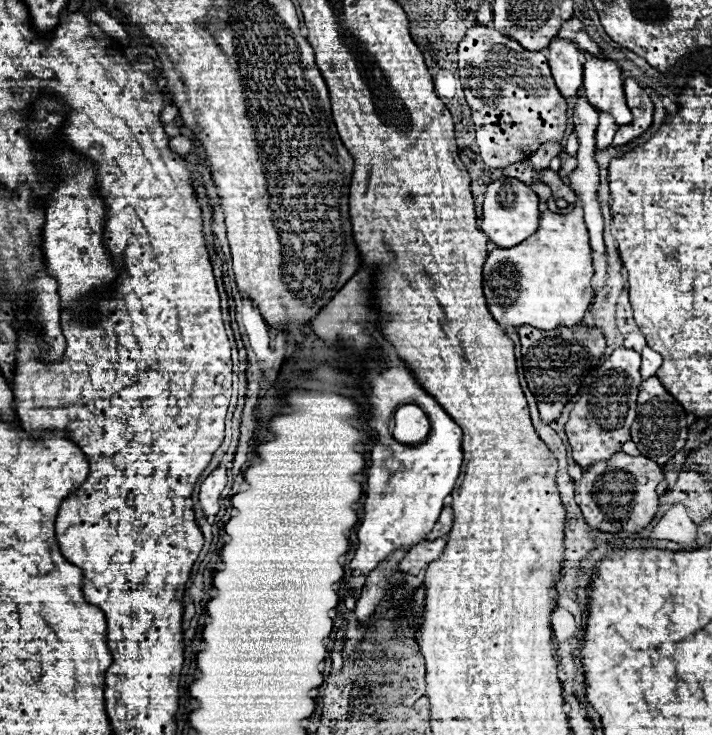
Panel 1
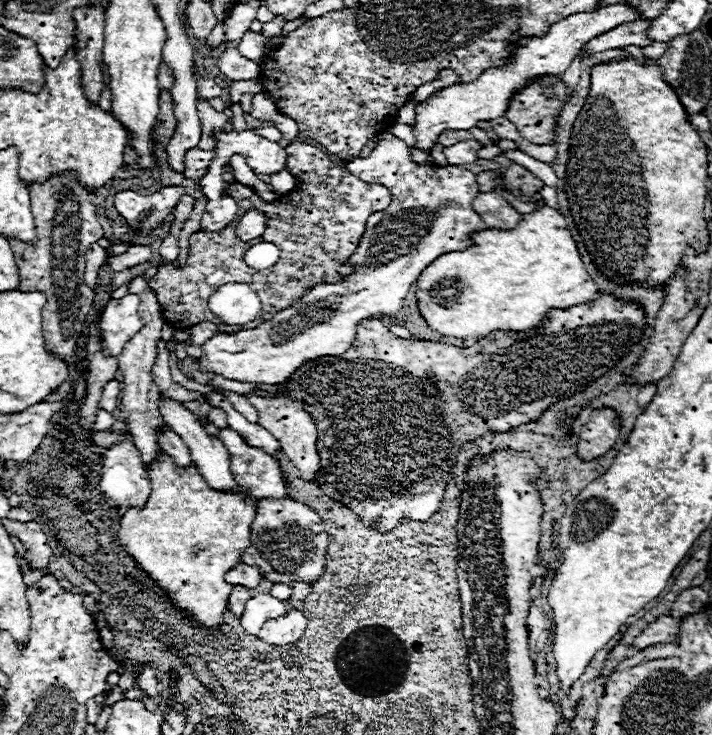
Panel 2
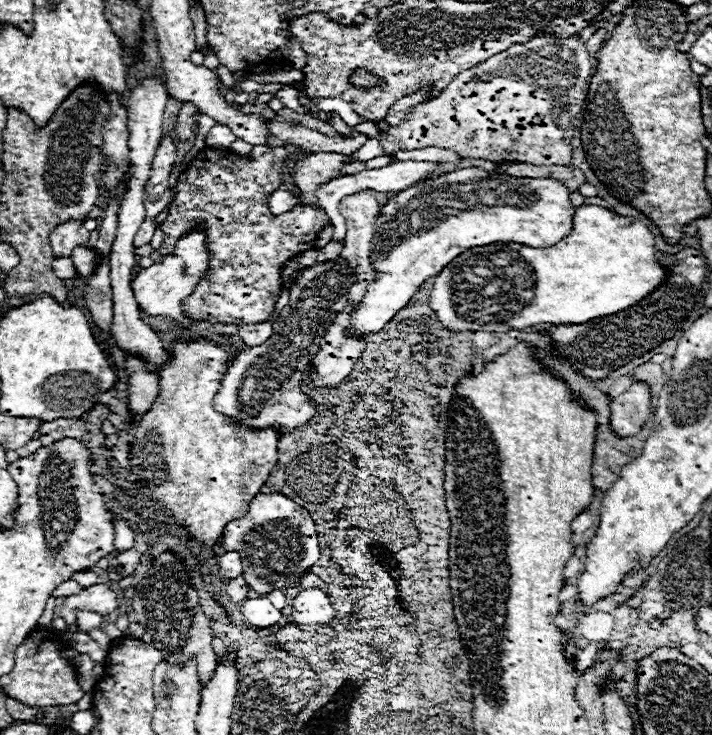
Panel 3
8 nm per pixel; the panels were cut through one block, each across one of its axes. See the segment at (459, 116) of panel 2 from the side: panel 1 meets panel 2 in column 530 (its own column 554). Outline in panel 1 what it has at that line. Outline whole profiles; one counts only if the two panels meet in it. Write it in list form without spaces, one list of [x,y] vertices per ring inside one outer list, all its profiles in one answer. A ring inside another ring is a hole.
[[[556,36],[548,46],[548,64],[562,96],[576,96],[578,88],[582,86],[582,64],[580,50],[576,48],[576,44],[570,44],[570,40]]]

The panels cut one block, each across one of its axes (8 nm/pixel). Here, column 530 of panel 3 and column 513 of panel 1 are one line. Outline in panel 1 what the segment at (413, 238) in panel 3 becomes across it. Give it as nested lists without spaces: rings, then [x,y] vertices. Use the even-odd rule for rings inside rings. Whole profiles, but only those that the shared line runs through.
[[[500,178],[492,182],[484,194],[484,206],[482,206],[482,222],[480,228],[488,234],[488,238],[502,246],[512,248],[520,242],[524,242],[528,236],[532,236],[538,228],[538,196],[532,192],[530,186],[516,178]]]

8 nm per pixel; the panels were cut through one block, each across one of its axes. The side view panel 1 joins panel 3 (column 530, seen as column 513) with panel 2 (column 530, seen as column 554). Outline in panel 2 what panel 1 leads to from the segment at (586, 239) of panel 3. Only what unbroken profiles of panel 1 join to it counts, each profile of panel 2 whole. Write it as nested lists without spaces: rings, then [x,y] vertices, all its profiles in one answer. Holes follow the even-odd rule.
[[[542,206],[540,210],[526,214],[526,218],[522,218],[516,228],[510,230],[500,230],[500,228],[488,228],[488,232],[474,232],[472,234],[474,246],[466,248],[464,252],[448,252],[446,256],[438,256],[428,268],[424,268],[424,272],[420,274],[420,278],[416,280],[416,302],[418,302],[418,310],[422,314],[422,318],[426,320],[428,328],[432,328],[434,332],[442,334],[442,336],[452,336],[452,338],[484,338],[494,330],[530,330],[536,324],[540,324],[540,320],[544,318],[544,314],[550,308],[560,308],[566,310],[570,306],[576,304],[586,304],[590,300],[594,300],[598,296],[598,288],[594,284],[594,280],[588,276],[588,272],[584,270],[584,264],[580,260],[580,254],[576,250],[576,242],[572,240],[570,230],[566,228],[564,218],[550,206]]]

